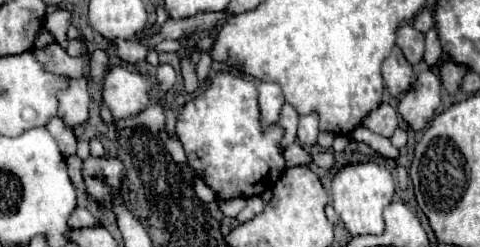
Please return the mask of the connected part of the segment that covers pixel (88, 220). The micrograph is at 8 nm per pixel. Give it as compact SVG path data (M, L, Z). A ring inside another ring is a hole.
M77 207L77 209L69 215L67 225L71 225L71 227L97 227L99 223L97 223L97 219L95 219L87 209Z

